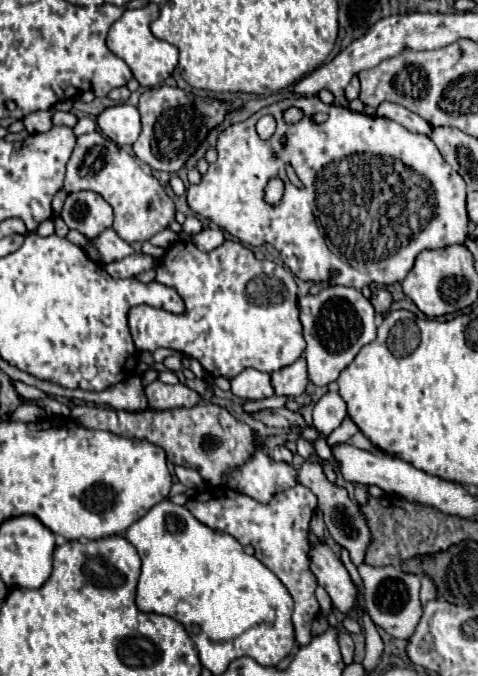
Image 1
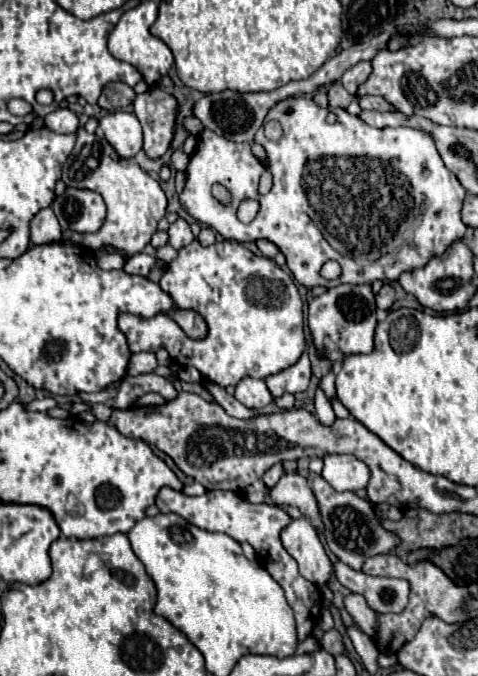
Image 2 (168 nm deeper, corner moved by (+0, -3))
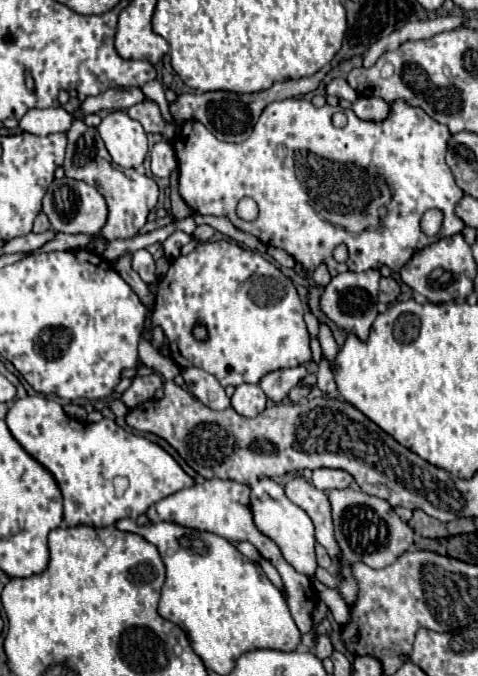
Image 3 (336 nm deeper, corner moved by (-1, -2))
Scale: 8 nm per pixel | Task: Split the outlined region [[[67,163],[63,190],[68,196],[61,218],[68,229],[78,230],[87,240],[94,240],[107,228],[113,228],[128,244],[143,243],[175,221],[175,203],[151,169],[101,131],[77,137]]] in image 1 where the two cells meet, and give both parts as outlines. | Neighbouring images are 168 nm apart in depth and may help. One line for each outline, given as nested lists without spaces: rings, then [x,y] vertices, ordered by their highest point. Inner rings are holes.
[[[101,131],[77,137],[67,163],[63,190],[67,193],[90,191],[102,196],[112,206],[114,232],[128,244],[149,241],[154,234],[166,230],[175,221],[175,203],[151,169]]]
[[[90,191],[71,192],[67,195],[61,218],[68,229],[78,230],[91,241],[101,236],[107,228],[113,228],[112,206],[102,196]]]

